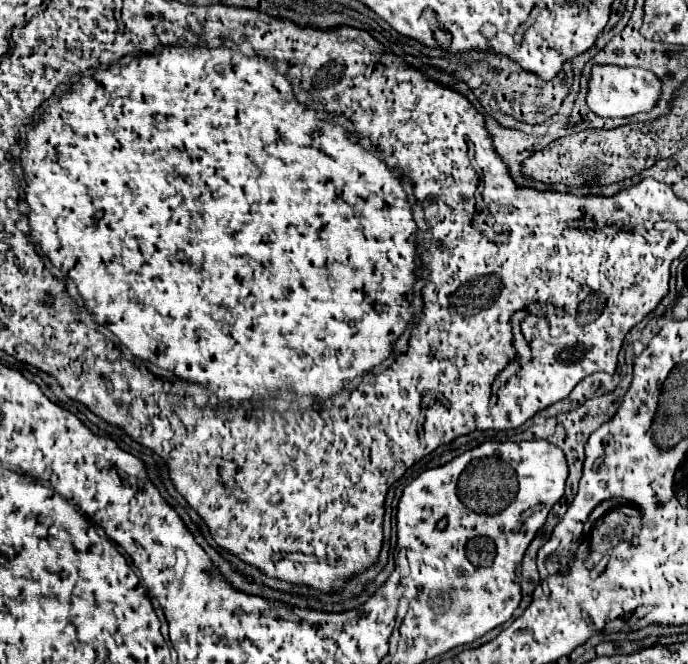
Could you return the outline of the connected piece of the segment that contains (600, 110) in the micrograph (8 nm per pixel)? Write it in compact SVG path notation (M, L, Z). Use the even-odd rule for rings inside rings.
M595 64L591 68L587 106L597 116L605 118L625 118L637 112L649 112L661 94L661 82L655 74L641 68L621 68L613 64Z

